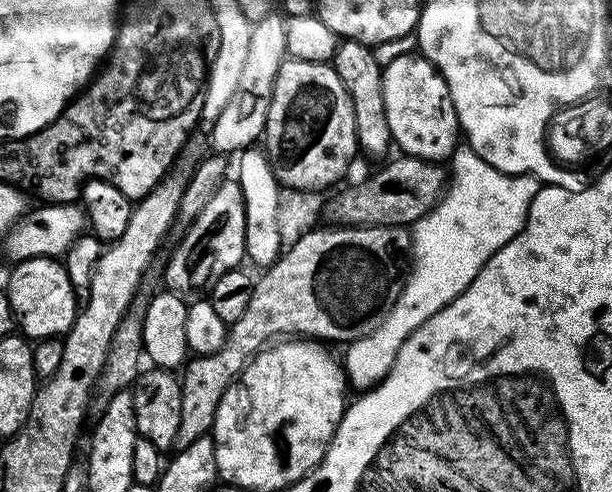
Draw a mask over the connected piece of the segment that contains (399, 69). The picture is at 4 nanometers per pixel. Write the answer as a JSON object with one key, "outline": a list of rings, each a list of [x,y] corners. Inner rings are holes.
{"outline":[[[401,54],[384,63],[381,75],[387,124],[391,124],[396,149],[401,149],[398,151],[411,158],[426,158],[428,162],[440,163],[458,149],[457,113],[441,73],[426,58],[414,54]]]}

